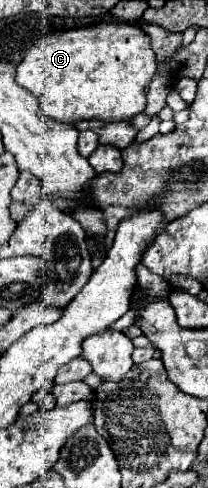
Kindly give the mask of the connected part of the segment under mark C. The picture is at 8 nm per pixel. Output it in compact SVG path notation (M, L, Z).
M128 23L50 33L38 39L16 69L16 81L32 91L42 111L60 123L98 119L104 123L130 121L146 109L146 91L156 73L150 37Z

